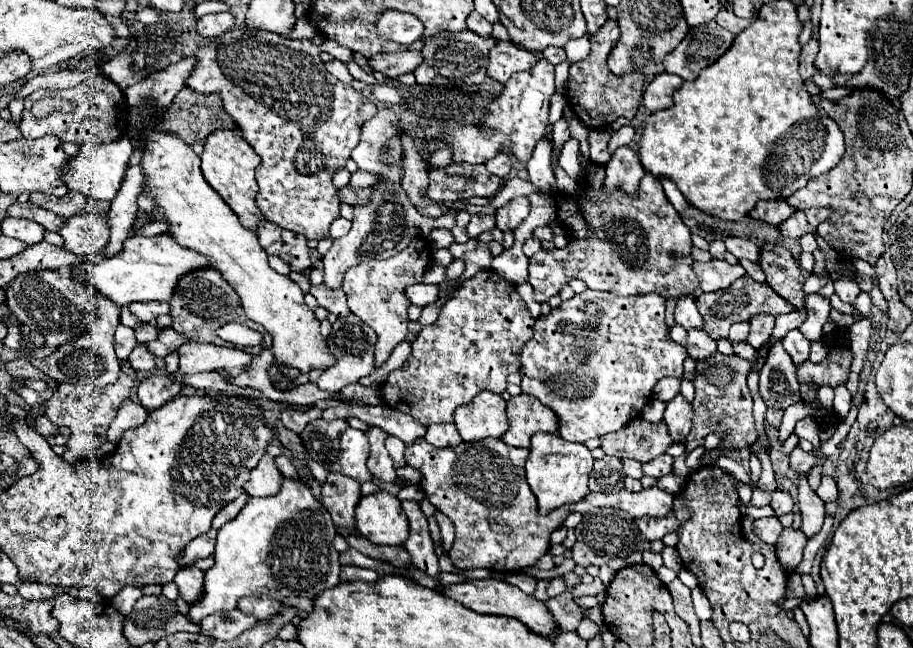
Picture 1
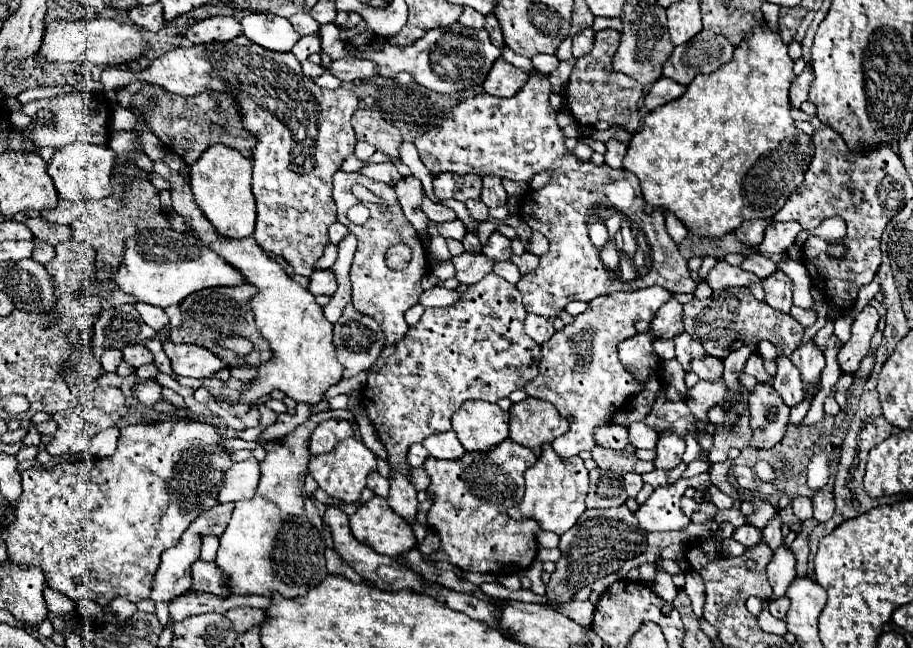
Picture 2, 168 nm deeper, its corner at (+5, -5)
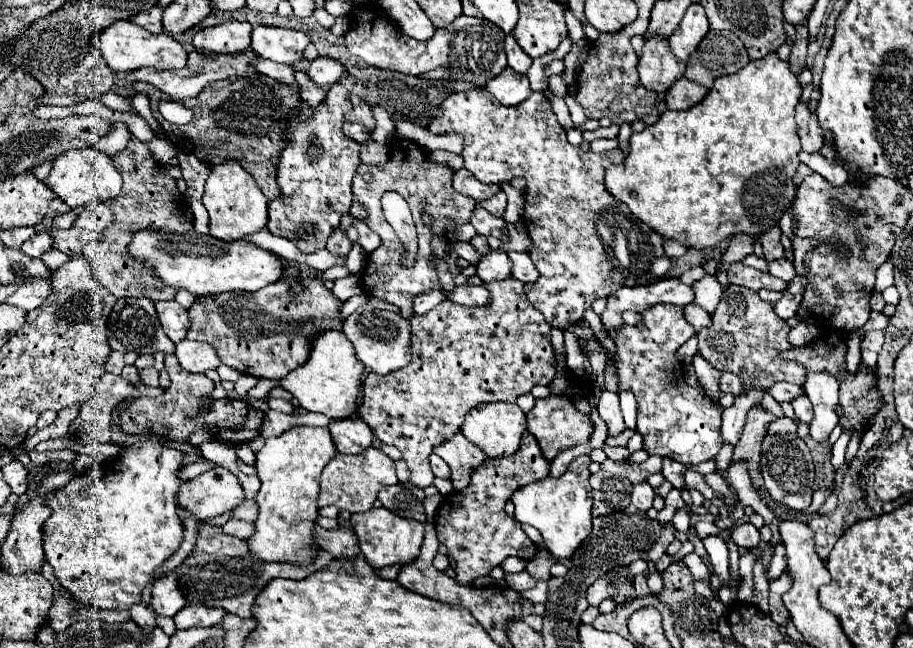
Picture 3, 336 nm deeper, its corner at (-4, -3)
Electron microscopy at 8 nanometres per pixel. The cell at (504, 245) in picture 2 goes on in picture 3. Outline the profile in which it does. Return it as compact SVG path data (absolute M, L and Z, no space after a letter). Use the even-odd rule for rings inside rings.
M493 250L489 252L479 264L477 264L477 276L481 282L493 282L493 280L505 280L511 274L511 260L505 252Z

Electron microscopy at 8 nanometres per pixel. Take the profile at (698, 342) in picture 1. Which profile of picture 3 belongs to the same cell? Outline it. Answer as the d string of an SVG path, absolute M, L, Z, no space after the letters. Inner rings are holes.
M723 372L719 384L721 384L723 392L729 392L733 396L741 396L743 394L743 384L739 382L737 376L731 376L731 372Z

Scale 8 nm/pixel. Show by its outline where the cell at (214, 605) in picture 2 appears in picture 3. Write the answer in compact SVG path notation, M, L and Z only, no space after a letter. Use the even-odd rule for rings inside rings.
M201 604L195 606L185 606L175 614L175 624L177 630L187 630L193 626L201 626L201 628L209 628L209 626L217 626L223 620L225 612L221 608L207 608Z

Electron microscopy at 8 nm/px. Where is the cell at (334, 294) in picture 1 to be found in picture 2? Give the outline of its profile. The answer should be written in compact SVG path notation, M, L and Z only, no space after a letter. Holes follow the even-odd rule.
M322 270L322 272L314 272L310 276L310 284L308 284L308 292L316 298L316 296L332 296L336 292L336 280L334 274L330 270Z

